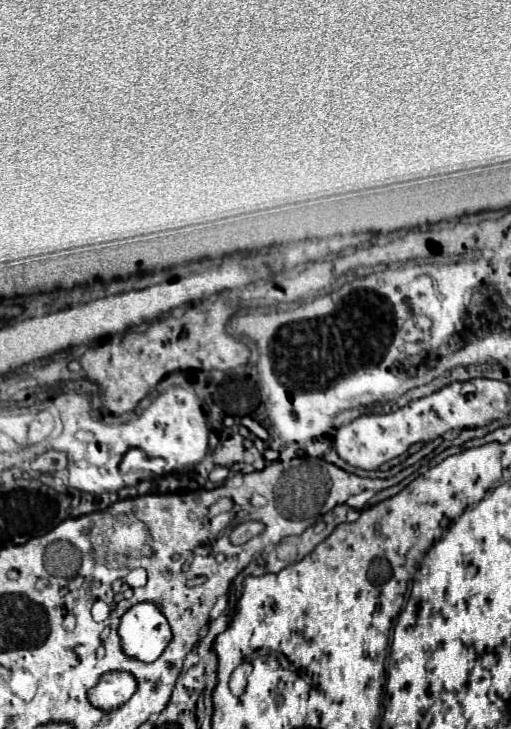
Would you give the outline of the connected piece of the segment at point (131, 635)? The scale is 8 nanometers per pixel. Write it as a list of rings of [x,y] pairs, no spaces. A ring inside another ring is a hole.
[[[141,602],[121,616],[117,630],[121,648],[129,658],[155,662],[171,642],[171,628],[151,602]]]

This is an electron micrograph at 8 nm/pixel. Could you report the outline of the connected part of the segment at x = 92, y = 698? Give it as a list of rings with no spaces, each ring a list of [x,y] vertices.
[[[111,672],[99,678],[99,682],[87,692],[87,698],[91,706],[111,712],[121,704],[125,704],[133,692],[135,692],[135,678],[131,678],[131,674]]]

